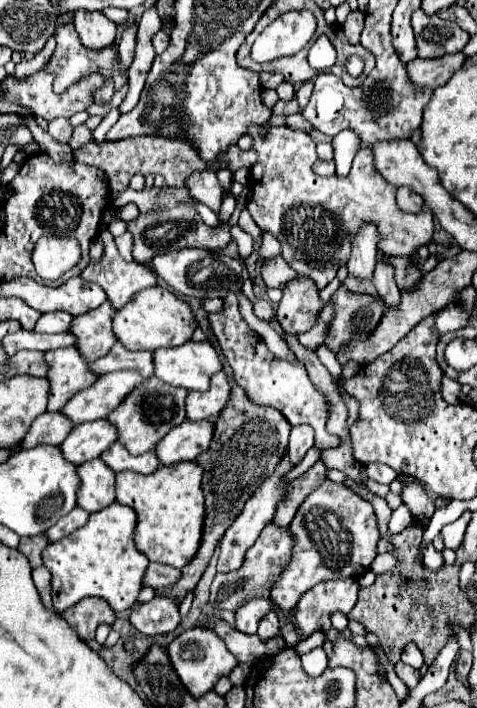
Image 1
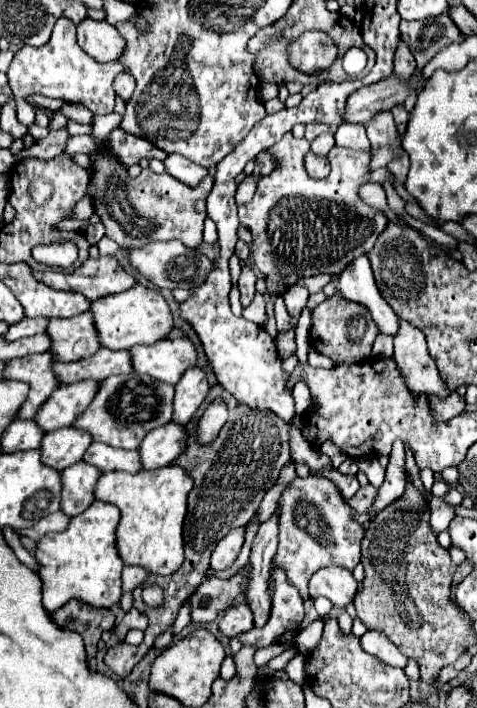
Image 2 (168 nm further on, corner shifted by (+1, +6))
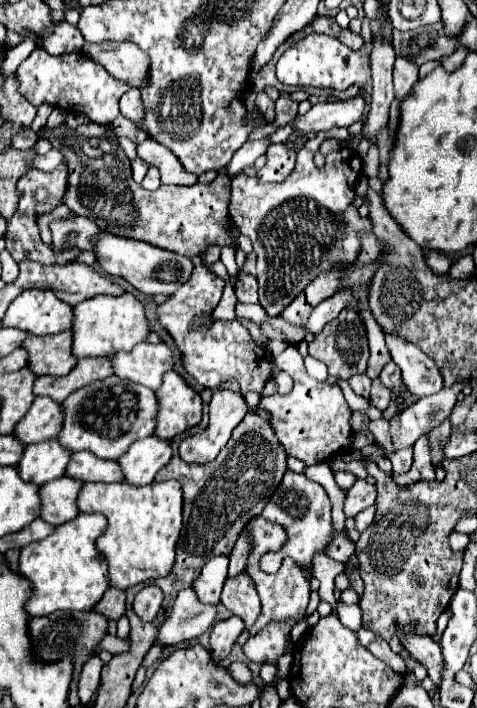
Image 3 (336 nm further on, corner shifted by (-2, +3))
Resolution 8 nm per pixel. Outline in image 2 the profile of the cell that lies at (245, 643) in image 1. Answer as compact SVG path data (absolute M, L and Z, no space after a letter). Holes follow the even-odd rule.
M279 569L275 573L275 593L273 593L273 609L271 621L267 621L261 629L251 629L239 635L239 641L247 647L269 647L271 643L291 639L303 621L303 601L293 585L285 581L285 573Z

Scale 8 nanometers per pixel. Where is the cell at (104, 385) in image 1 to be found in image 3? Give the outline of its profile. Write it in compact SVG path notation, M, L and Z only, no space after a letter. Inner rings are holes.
M38 396L28 414L16 424L14 438L20 440L24 446L52 440L60 430L60 404L48 400L48 396Z

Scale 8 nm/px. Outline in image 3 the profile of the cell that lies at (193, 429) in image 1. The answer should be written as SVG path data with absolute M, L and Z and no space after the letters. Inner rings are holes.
M148 436L132 444L128 452L122 454L116 462L122 468L124 482L132 486L146 486L146 484L152 484L154 474L164 464L168 464L170 458L172 458L170 442L160 440L156 436Z

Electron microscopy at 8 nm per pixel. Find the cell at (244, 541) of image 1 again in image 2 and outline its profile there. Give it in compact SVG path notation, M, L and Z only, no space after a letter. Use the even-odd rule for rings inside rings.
M237 527L237 529L231 529L229 535L225 535L213 555L211 555L211 569L215 571L223 571L223 569L229 569L237 555L241 553L241 547L243 547L243 537L245 537L245 527Z

